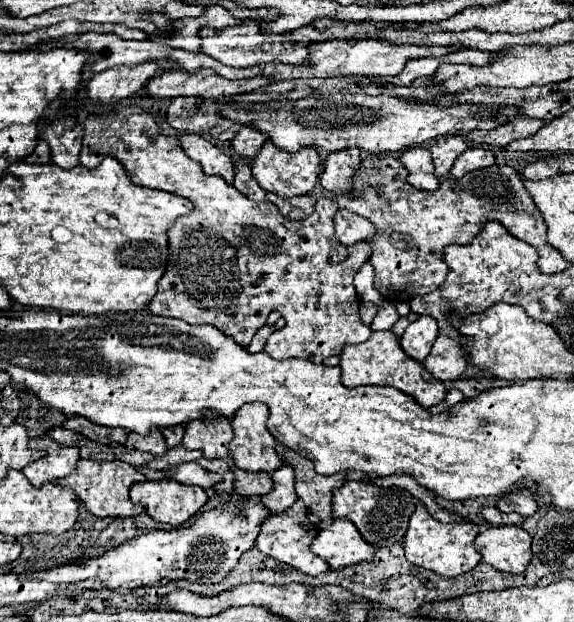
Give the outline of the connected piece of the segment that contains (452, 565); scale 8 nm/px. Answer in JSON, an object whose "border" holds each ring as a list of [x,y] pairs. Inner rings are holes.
{"border":[[[419,504],[409,520],[409,530],[405,534],[405,556],[411,564],[427,568],[435,574],[455,578],[459,574],[465,574],[473,566],[481,562],[481,554],[475,550],[475,536],[479,534],[479,526],[473,522],[451,522],[443,524],[431,518],[427,508]]]}

